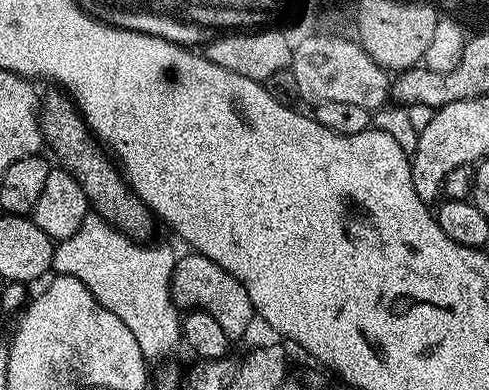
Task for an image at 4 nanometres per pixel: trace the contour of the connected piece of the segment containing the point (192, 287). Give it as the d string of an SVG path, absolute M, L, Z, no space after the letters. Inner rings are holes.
M187 251L184 257L182 254L176 260L175 270L171 276L171 300L180 310L200 309L213 315L213 319L217 319L217 324L224 329L225 335L229 335L233 339L245 336L251 329L251 321L256 320L253 303L249 303L249 291L245 291L243 284L233 275L229 275L229 271L225 271L225 267L213 263L213 259L205 259L205 255L194 251Z

